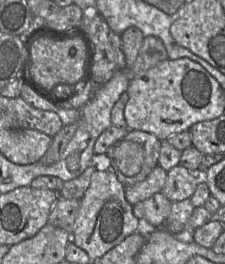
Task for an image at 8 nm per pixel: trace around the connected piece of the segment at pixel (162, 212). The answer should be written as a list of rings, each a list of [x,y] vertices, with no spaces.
[[[159,192],[133,206],[134,215],[141,221],[141,230],[137,232],[142,233],[145,240],[146,233],[163,227],[169,216],[171,204],[172,202]]]

